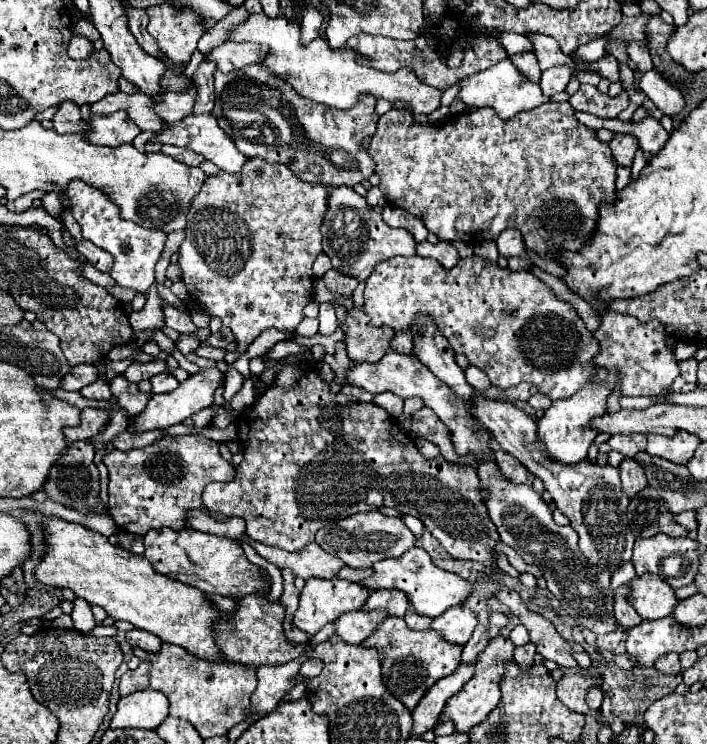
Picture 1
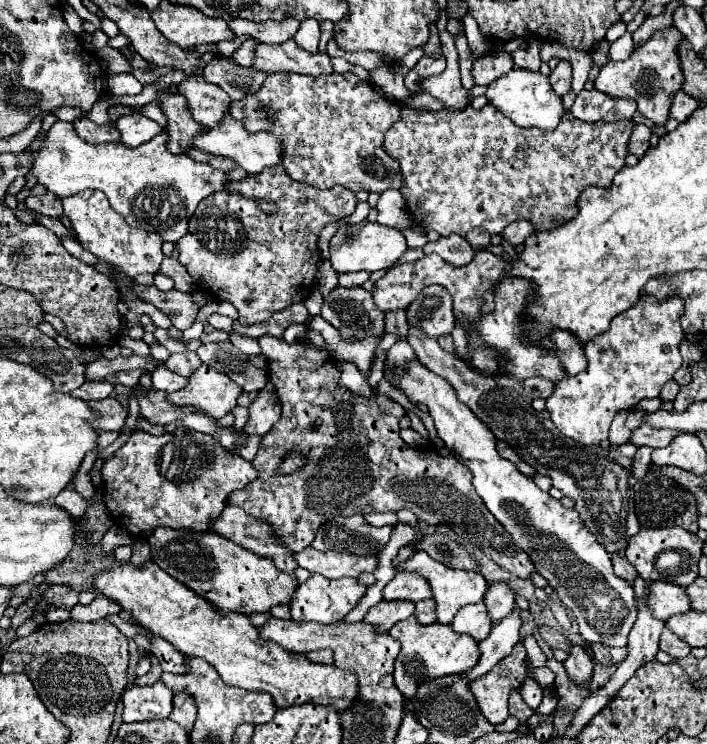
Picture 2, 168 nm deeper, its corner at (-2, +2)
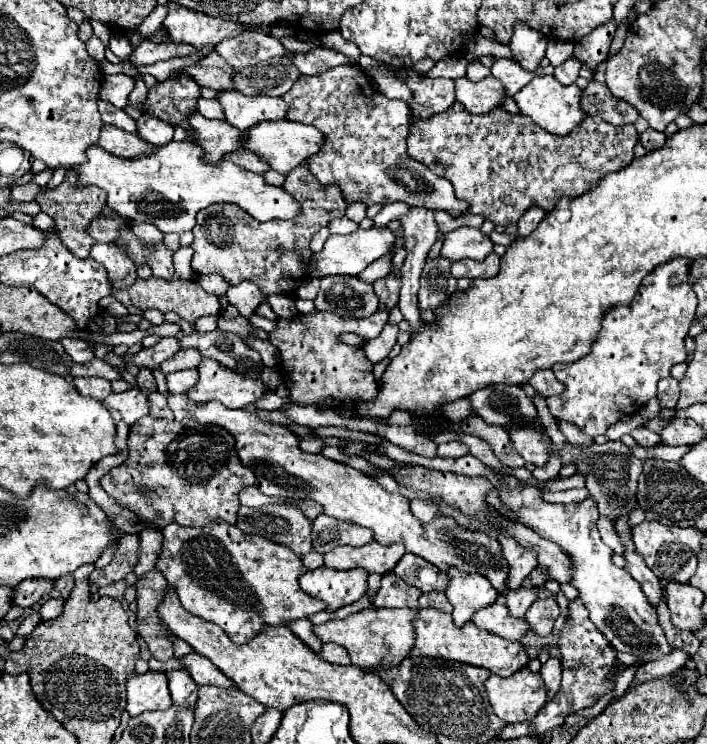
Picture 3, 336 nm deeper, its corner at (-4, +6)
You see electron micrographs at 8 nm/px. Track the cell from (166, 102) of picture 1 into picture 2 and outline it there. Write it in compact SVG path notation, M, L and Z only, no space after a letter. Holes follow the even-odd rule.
M204 78L184 80L178 86L178 92L188 98L194 120L204 126L210 126L210 128L220 126L220 120L228 116L232 98L222 88L206 82Z

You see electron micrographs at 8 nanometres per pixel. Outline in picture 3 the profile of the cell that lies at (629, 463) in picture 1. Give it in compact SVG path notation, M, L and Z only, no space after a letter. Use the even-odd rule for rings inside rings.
M636 428L632 432L632 438L638 442L638 444L658 444L658 434L656 432L650 432L646 428Z

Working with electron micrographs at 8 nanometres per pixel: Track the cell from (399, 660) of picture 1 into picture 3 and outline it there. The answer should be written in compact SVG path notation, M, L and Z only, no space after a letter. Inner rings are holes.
M420 608L412 626L416 632L416 642L410 652L410 658L428 656L428 658L456 660L456 662L464 662L470 666L482 666L498 676L510 676L518 668L522 668L522 664L528 664L528 656L520 642L510 642L510 640L504 640L490 632L484 632L484 630L476 628L472 622L466 622L464 626L458 628L450 620L450 614L444 614L444 612L432 610L432 608Z

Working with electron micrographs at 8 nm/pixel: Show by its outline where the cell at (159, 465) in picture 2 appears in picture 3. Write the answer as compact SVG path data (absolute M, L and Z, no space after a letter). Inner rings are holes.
M144 416L130 426L126 462L104 474L100 484L106 494L110 494L122 508L134 512L136 518L148 528L162 530L172 522L180 526L206 526L218 520L234 524L236 510L240 506L238 492L244 486L256 484L256 476L250 466L244 466L238 460L238 454L234 452L234 438L228 432L222 432L222 428L214 428L212 424L198 424L190 418L176 422Z

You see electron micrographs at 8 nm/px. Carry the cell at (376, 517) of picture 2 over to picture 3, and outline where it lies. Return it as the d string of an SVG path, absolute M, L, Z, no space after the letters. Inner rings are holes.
M168 394L168 406L174 412L176 420L192 416L202 424L216 424L228 430L236 440L236 452L240 460L246 466L260 466L254 468L254 474L258 478L256 486L264 494L294 500L314 500L322 504L324 514L370 528L374 532L374 540L380 544L404 544L406 552L424 558L444 572L448 570L448 566L456 566L462 572L476 572L486 576L500 594L506 592L506 560L502 556L500 544L488 532L472 532L458 526L452 518L446 516L434 518L430 524L422 526L412 516L408 498L404 498L402 494L384 492L374 478L366 476L360 470L338 464L322 454L302 452L296 434L292 434L286 426L260 420L256 412L230 410L218 402L198 404L192 402L186 394Z

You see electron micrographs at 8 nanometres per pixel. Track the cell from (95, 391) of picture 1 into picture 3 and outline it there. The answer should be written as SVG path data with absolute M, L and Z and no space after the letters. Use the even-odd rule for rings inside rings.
M74 378L72 382L82 396L90 396L96 400L104 400L112 392L110 382L104 378Z

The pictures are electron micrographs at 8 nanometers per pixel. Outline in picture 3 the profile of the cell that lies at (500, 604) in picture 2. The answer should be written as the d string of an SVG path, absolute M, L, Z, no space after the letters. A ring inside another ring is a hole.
M498 536L498 542L502 544L504 558L510 566L508 578L506 578L506 588L516 590L522 586L524 578L536 568L534 554L526 552L524 548L518 548L518 544L514 544L514 540L506 540L506 536Z

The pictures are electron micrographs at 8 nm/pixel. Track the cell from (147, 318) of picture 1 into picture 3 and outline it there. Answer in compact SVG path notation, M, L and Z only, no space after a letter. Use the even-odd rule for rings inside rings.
M190 246L178 248L174 252L174 268L176 268L176 274L180 276L180 280L194 280L194 270L190 266L192 254L194 254L194 250Z

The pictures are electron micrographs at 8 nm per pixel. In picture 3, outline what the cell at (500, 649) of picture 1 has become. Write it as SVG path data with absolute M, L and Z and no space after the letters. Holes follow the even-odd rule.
M528 666L520 668L508 678L490 676L484 686L496 716L506 724L534 720L534 716L546 702L542 678Z

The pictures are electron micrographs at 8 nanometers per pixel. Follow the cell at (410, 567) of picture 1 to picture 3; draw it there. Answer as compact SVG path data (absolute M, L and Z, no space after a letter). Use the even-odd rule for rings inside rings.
M456 568L448 570L450 580L446 588L446 596L454 606L452 618L456 626L462 626L470 620L474 610L492 604L498 598L496 588L486 580L486 576L464 574Z

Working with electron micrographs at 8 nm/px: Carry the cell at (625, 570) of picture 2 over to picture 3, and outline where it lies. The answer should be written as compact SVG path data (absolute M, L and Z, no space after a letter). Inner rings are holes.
M600 518L600 520L598 520L598 530L600 530L600 536L602 536L604 544L608 544L614 554L620 554L620 556L622 556L622 554L624 554L624 542L622 542L622 538L618 536L618 532L616 532L612 520Z

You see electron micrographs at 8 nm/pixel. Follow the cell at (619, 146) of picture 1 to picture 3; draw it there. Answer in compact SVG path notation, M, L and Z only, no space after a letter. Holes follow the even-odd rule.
M648 128L648 130L644 130L644 132L640 134L640 142L642 142L642 146L650 152L650 150L660 148L660 146L666 142L666 134L664 134L664 132L656 132L656 130Z

